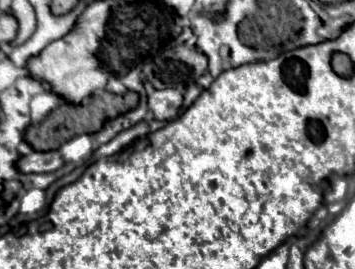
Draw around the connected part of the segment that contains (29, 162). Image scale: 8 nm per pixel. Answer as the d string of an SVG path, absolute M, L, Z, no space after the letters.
M49 150L49 152L31 152L19 160L19 170L23 172L51 172L57 170L65 164L63 156L59 150Z

